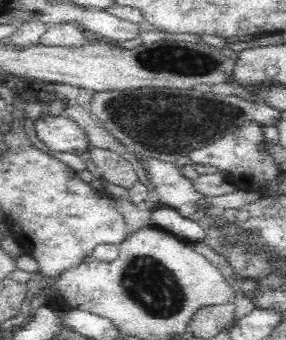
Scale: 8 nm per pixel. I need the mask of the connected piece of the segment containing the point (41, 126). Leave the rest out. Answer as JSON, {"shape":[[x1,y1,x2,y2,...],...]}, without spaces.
{"shape":[[42,114,35,120,35,131,45,145,54,151,74,153,86,158,92,147,85,129,65,114,59,116]]}

